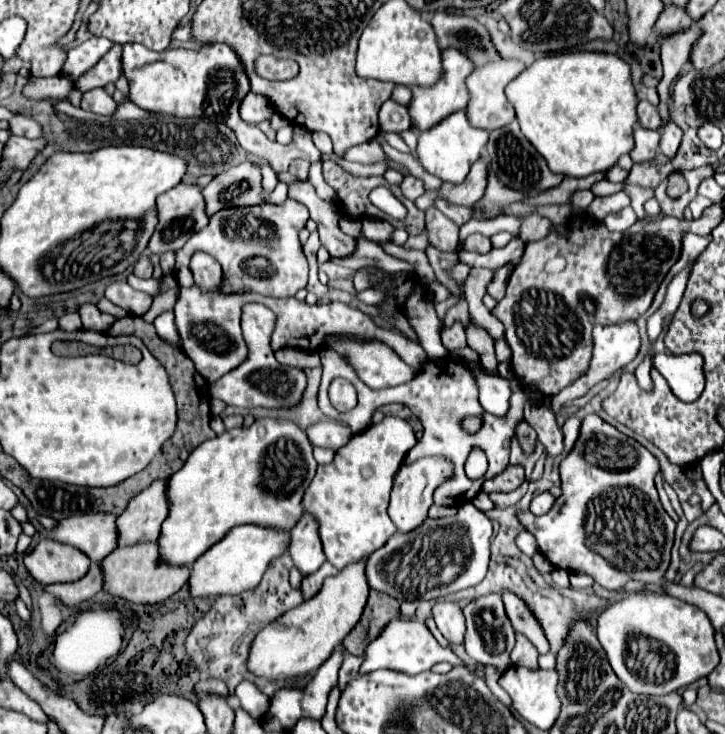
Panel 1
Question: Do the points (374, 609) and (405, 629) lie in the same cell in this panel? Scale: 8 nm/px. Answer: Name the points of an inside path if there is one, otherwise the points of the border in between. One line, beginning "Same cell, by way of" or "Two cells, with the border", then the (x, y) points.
Two cells, with the border (363, 656), (368, 645), (373, 640), (376, 640), (377, 636), (380, 636), (385, 626), (391, 620), (399, 618)

